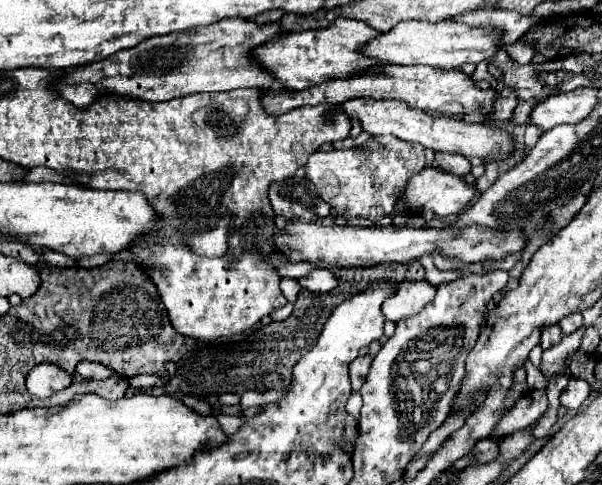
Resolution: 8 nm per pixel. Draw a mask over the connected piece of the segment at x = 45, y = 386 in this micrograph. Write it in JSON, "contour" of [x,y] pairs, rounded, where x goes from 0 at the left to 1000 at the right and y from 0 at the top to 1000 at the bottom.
{"contour":[[[63,751],[43,775],[43,800],[53,816],[73,825],[120,792],[120,775],[93,751]]]}

